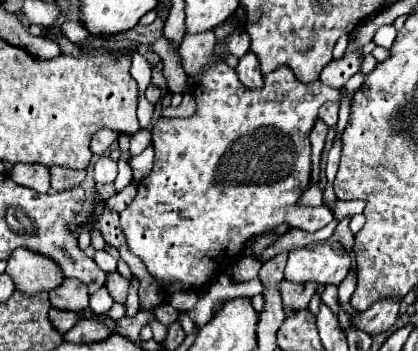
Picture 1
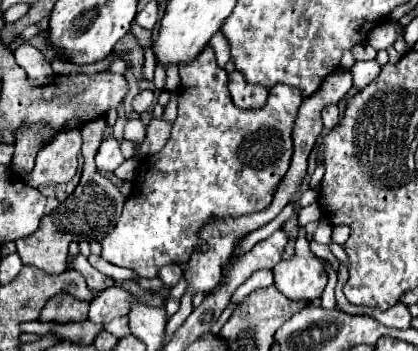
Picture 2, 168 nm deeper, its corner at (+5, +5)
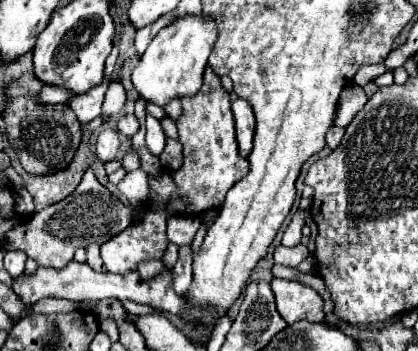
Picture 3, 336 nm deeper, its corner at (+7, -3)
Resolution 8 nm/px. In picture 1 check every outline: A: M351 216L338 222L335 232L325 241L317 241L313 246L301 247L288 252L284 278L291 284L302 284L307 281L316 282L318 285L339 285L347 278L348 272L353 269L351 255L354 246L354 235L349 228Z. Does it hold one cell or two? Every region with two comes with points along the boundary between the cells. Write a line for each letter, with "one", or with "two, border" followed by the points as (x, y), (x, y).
A: two, border (313, 245), (321, 242), (336, 241), (350, 253)

